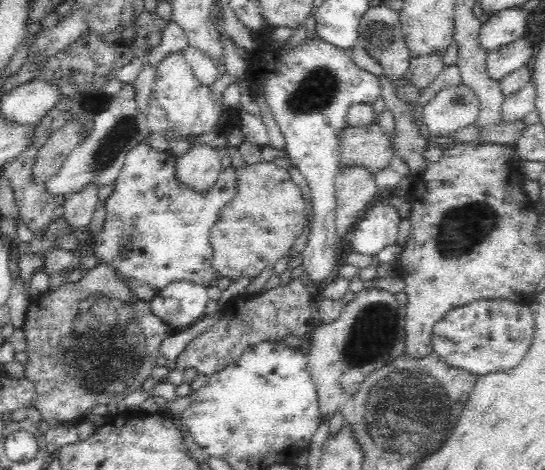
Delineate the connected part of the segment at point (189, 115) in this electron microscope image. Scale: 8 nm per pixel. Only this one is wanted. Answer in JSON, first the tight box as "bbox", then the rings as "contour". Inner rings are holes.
{"bbox":[154,51,240,139],"contour":[[[181,51],[169,53],[156,67],[158,81],[154,86],[156,97],[161,108],[167,112],[172,132],[188,139],[194,139],[201,134],[209,134],[219,130],[226,138],[233,138],[234,132],[238,132],[235,124],[240,123],[239,106],[227,106],[222,94],[219,98],[213,96],[211,86],[203,84],[193,74],[189,63],[183,58]],[[232,116],[235,122],[231,122]]]}

